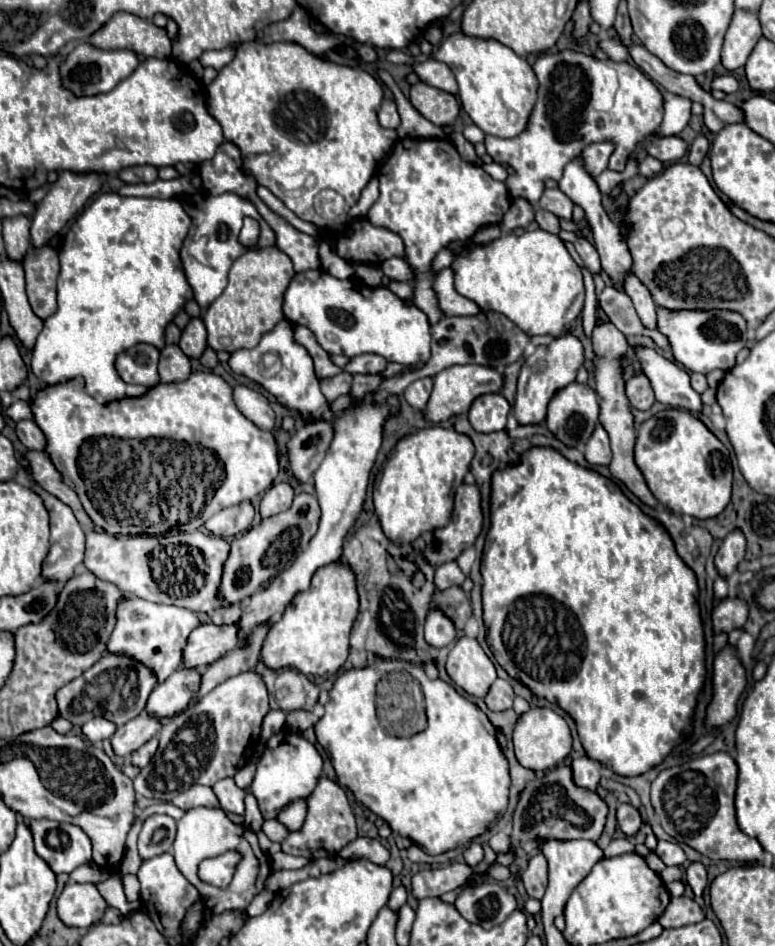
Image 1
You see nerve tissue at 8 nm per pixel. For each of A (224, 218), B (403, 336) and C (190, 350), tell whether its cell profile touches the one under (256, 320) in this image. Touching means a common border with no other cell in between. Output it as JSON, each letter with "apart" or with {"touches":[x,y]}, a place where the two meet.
{"A":{"touches":[226,279]},"B":{"touches":[284,295]},"C":{"touches":[206,331]}}

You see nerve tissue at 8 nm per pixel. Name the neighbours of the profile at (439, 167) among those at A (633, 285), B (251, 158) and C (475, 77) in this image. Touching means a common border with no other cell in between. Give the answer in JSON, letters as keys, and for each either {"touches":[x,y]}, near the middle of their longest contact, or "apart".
{"A":"apart","B":{"touches":[392,149]},"C":"apart"}

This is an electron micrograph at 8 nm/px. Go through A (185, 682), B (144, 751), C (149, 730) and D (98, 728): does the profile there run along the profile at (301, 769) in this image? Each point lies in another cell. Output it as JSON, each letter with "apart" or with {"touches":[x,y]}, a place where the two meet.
{"A":"apart","B":"apart","C":"apart","D":"apart"}

